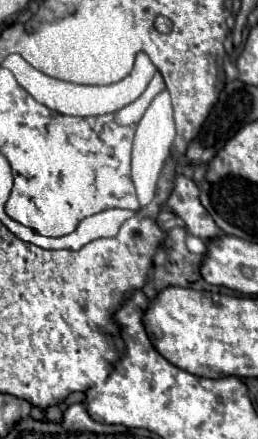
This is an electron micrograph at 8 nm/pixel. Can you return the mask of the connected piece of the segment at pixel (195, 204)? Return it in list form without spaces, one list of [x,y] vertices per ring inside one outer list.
[[[177,175],[175,189],[167,199],[167,205],[173,209],[175,215],[185,221],[187,231],[191,235],[203,241],[211,241],[221,235],[219,227],[215,227],[215,221],[211,219],[211,215],[207,215],[207,209],[201,205],[199,187],[191,179]]]

